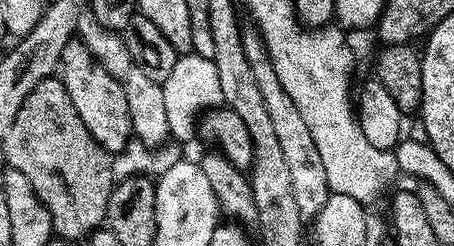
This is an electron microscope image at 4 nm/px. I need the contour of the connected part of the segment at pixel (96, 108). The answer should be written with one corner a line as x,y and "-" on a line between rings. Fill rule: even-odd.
79,40
68,42
62,50
58,74
66,92
70,92
70,100
74,108
78,108
78,116
82,116
82,124
86,124
90,136
94,136
94,140
98,140
98,144
102,144
109,154
119,156
127,148
128,141
132,142
134,138
124,82
110,76
110,72
106,72
106,68
94,60
90,48

